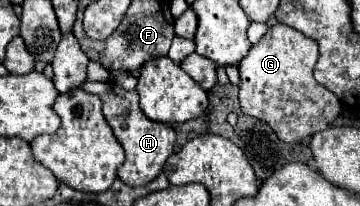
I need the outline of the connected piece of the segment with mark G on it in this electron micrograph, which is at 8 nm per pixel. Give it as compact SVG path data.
M276 23L266 35L252 45L248 55L238 63L240 69L240 105L250 117L266 121L282 141L298 143L304 137L326 129L342 111L334 93L320 85L312 71L318 59L318 43L304 33Z

